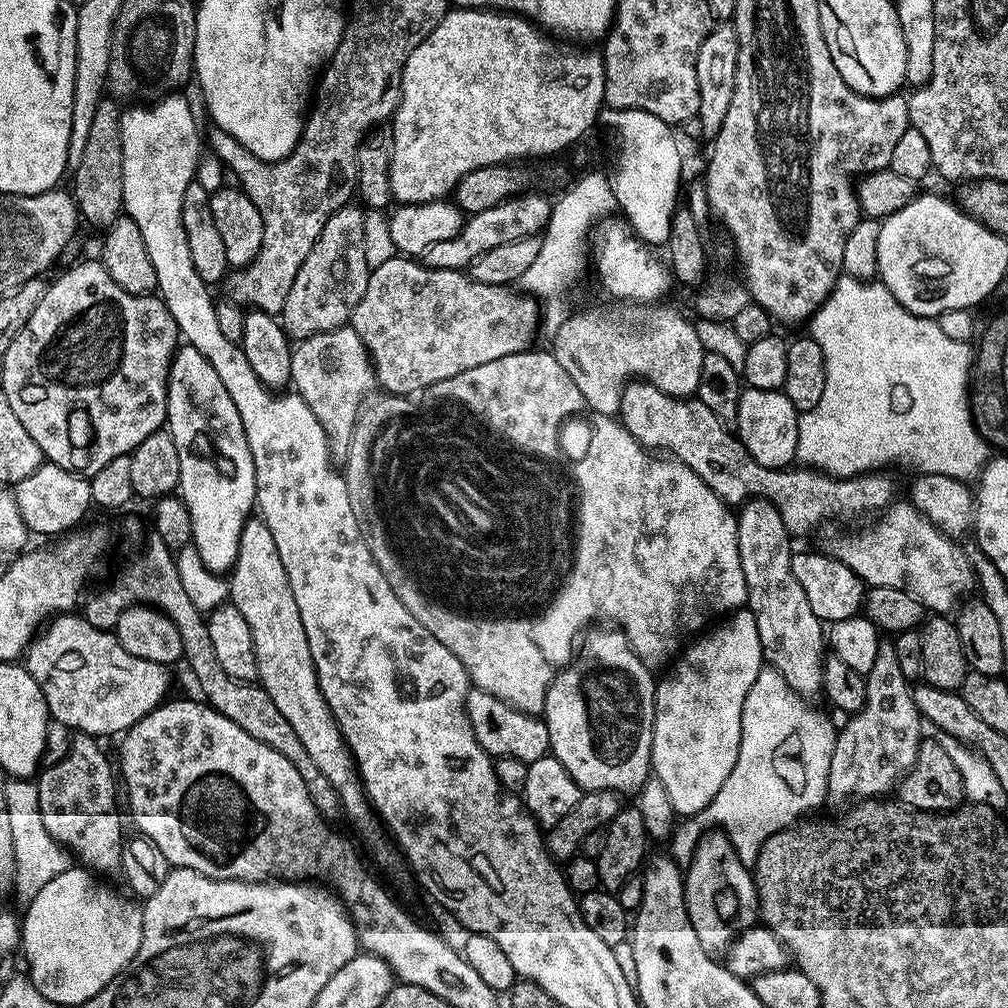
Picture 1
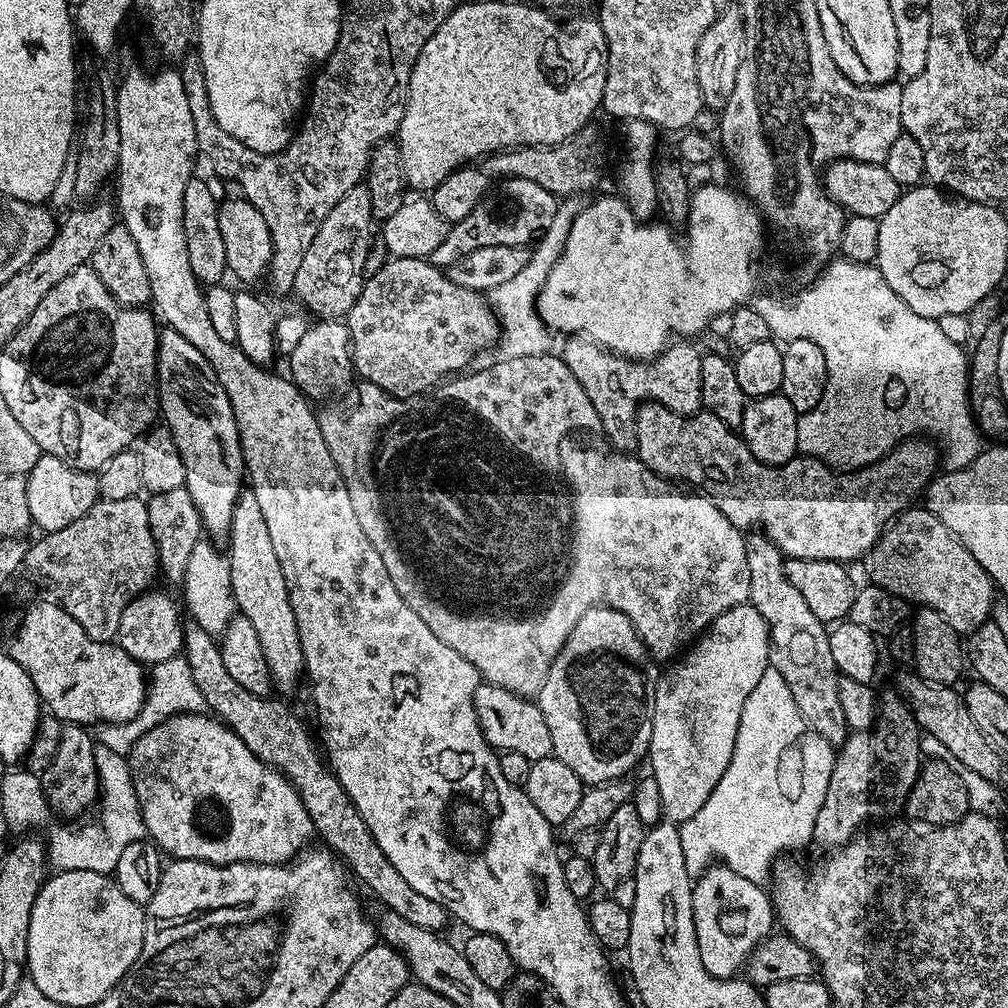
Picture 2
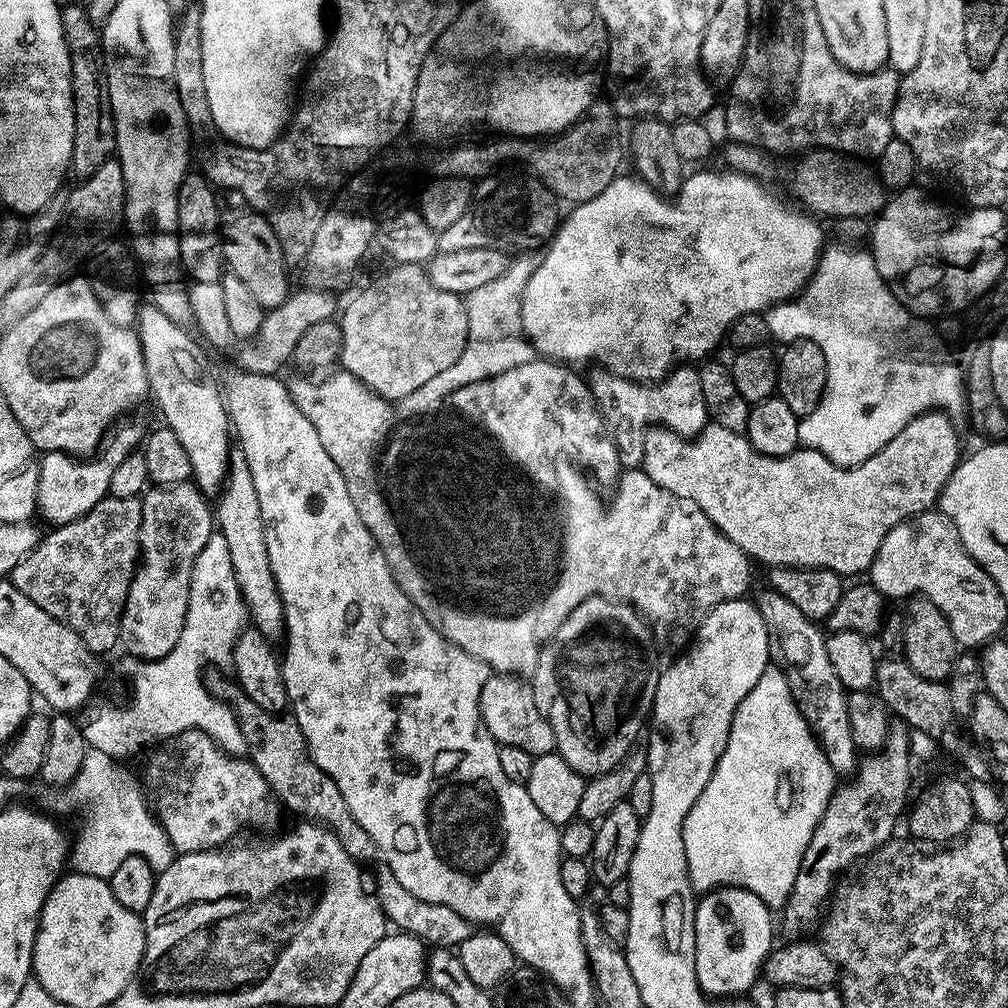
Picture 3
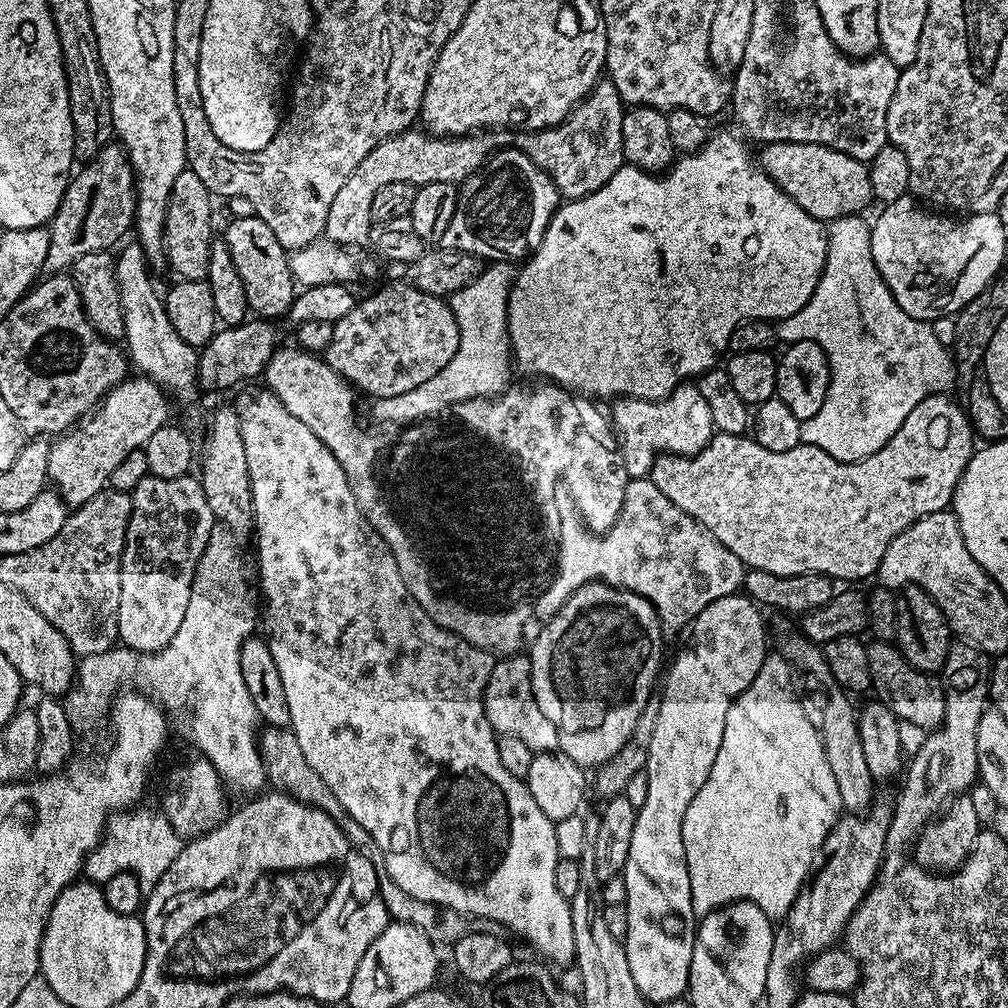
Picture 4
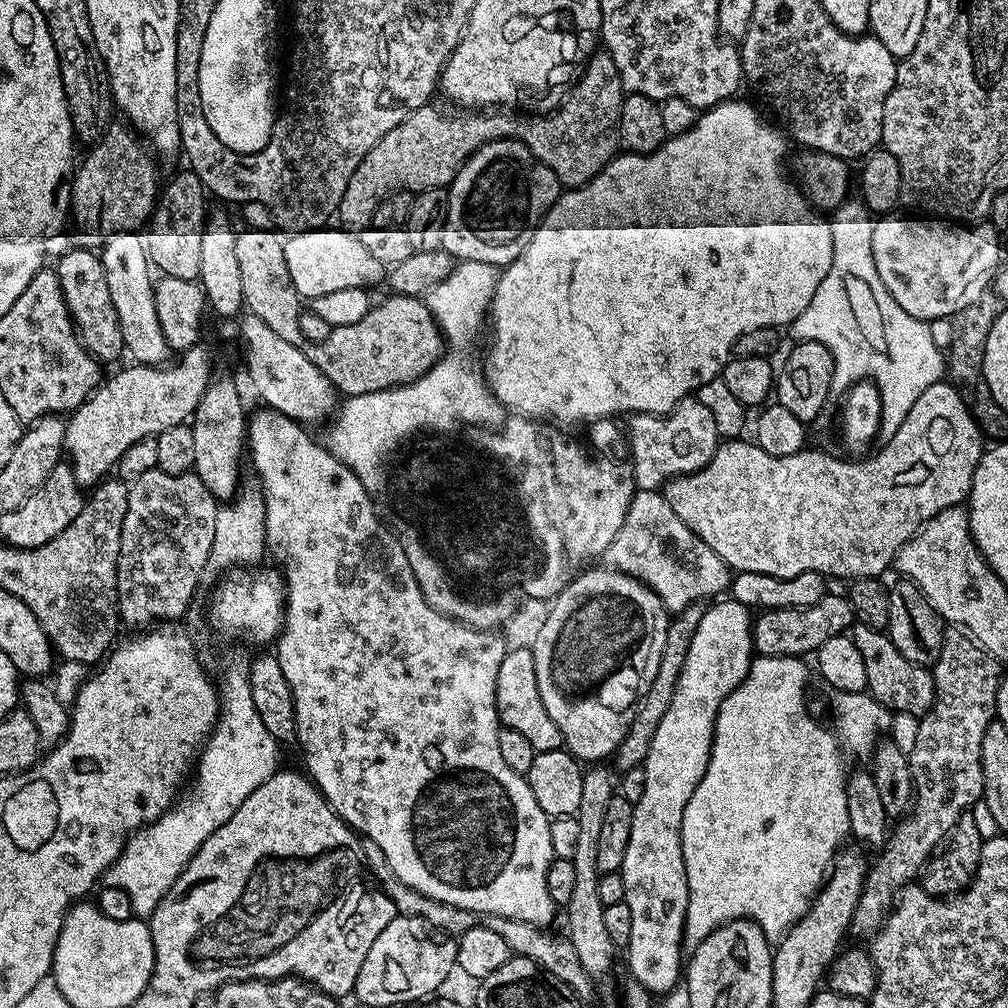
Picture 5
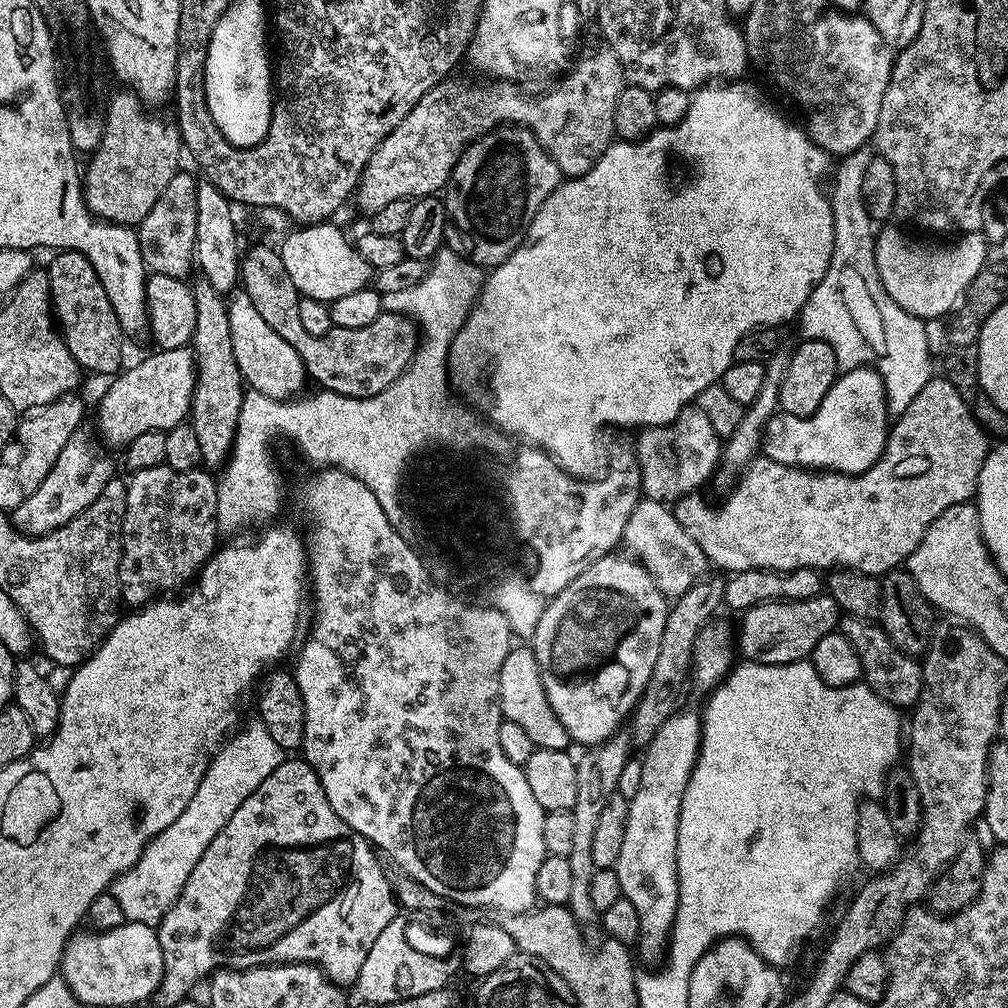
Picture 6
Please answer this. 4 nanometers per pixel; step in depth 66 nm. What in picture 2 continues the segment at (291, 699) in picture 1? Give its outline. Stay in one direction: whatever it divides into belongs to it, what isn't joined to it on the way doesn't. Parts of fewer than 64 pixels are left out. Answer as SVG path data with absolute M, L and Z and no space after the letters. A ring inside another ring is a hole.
M251 490L241 491L240 497L236 499L226 543L228 543L226 555L230 562L230 586L239 615L245 616L254 626L254 631L258 633L258 643L262 646L262 655L266 658L266 666L272 675L273 689L277 693L292 692L299 686L300 680L302 684L302 677L305 675L298 624L294 618L294 608L290 606L286 578L282 578L282 566L278 566L278 554L274 554L274 546L270 543L270 530L266 527L266 517L258 507L258 498L254 498Z

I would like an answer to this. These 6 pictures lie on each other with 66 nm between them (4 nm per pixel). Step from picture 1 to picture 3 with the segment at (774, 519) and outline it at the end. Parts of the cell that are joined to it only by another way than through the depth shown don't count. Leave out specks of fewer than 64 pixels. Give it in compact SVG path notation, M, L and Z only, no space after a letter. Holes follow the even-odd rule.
M764 590L758 599L758 607L762 622L766 622L771 663L784 671L794 702L820 744L826 762L830 762L832 771L840 778L851 777L856 771L858 749L854 730L850 730L850 713L846 710L848 692L842 682L838 682L834 666L830 666L830 658L826 655L826 636L821 625L802 614L794 602L771 590Z

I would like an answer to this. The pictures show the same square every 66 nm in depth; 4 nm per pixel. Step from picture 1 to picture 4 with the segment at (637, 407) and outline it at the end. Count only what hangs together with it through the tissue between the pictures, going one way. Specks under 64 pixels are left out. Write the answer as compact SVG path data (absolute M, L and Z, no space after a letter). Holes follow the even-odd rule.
M948 394L927 396L922 402L918 402L918 406L914 406L914 410L910 410L910 414L906 414L906 422L902 422L902 426L898 426L894 438L890 438L890 442L886 446L882 446L882 450L870 454L865 460L855 460L852 464L830 458L830 454L826 454L826 450L822 450L818 446L799 443L790 450L779 452L778 450L766 450L766 446L762 446L748 434L735 436L725 432L716 432L711 442L698 454L658 456L652 467L650 479L654 482L654 486L658 486L658 490L662 490L662 494L666 494L666 498L670 498L670 502L674 502L674 506L678 506L678 510L690 514L690 518L694 518L710 535L718 538L718 542L722 542L722 546L726 546L726 550L733 552L743 562L745 569L757 568L779 576L818 574L819 576L831 576L836 582L864 580L867 576L875 577L879 573L880 563L886 554L886 546L890 546L894 537L924 516L943 512L951 505L954 490L970 462L974 451L972 424L968 419L967 411L961 405L959 408L950 397L951 395Z

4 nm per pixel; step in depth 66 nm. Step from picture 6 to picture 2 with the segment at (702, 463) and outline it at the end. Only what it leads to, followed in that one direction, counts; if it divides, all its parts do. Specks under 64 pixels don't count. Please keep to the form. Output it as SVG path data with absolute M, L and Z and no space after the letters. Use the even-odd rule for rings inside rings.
M576 334L564 344L562 357L566 366L578 382L582 384L582 389L586 390L587 397L590 398L591 405L598 412L601 419L603 435L608 435L608 440L613 444L613 449L621 453L628 454L635 449L636 438L634 435L634 417L637 408L645 402L661 404L670 410L674 410L679 416L694 416L702 408L702 362L700 361L701 349L695 348L692 342L672 342L668 347L656 357L655 360L641 362L639 360L629 360L627 356L618 356L614 352L609 352L606 348L601 348L594 340L589 340L583 335Z

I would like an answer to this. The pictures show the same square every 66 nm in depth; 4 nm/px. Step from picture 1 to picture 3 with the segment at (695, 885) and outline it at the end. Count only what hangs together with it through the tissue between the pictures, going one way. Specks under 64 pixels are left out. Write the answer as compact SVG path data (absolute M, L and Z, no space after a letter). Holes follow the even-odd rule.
M716 886L705 891L696 902L696 977L698 986L710 998L736 998L748 994L762 976L764 959L774 947L773 909L758 894L745 888Z

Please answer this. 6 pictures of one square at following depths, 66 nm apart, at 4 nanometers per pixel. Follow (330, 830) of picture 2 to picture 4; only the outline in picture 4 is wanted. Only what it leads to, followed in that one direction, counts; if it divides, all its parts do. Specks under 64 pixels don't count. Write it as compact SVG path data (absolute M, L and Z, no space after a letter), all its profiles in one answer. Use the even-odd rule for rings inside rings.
M265 727L259 733L258 739L267 783L275 791L285 792L287 796L292 796L298 802L322 810L330 818L334 818L334 822L346 834L349 842L372 862L378 878L380 897L386 906L389 917L395 923L418 926L418 930L422 930L422 934L426 934L426 938L430 938L432 943L437 946L457 944L470 931L469 917L465 916L463 912L456 912L453 908L441 908L439 904L422 902L422 898L414 898L410 894L406 894L406 890L402 890L402 886L398 886L398 882L394 882L394 878L390 878L390 870L386 870L382 850L378 850L374 838L370 838L370 834L366 834L366 830L362 830L362 826L358 826L358 822L354 822L354 818L350 818L346 814L346 810L338 802L338 798L334 798L334 790L330 790L330 786L326 786L326 782L322 782L322 778L318 778L318 774L314 774L314 770L310 770L310 762L306 762L302 749L298 747L298 738L294 738L291 727Z

